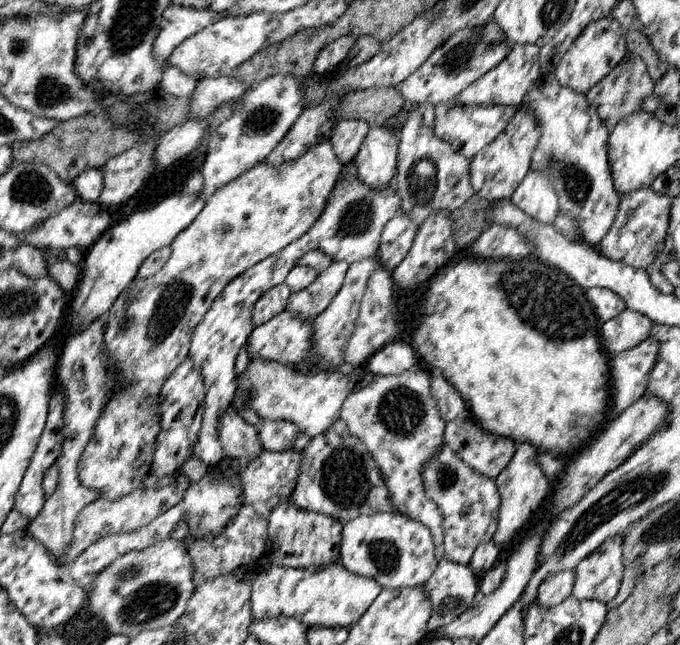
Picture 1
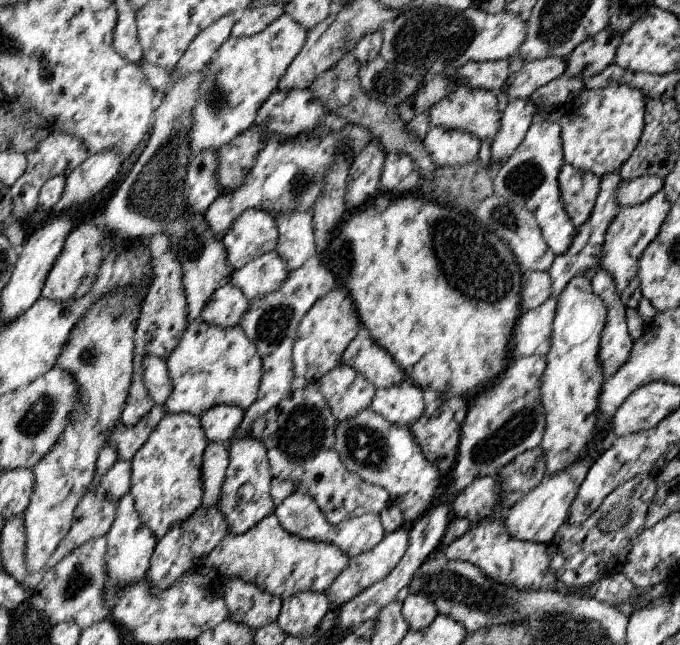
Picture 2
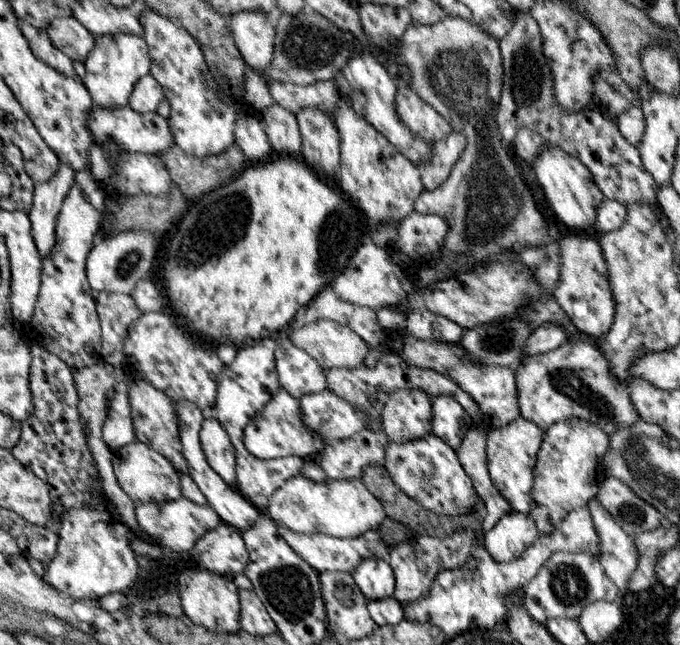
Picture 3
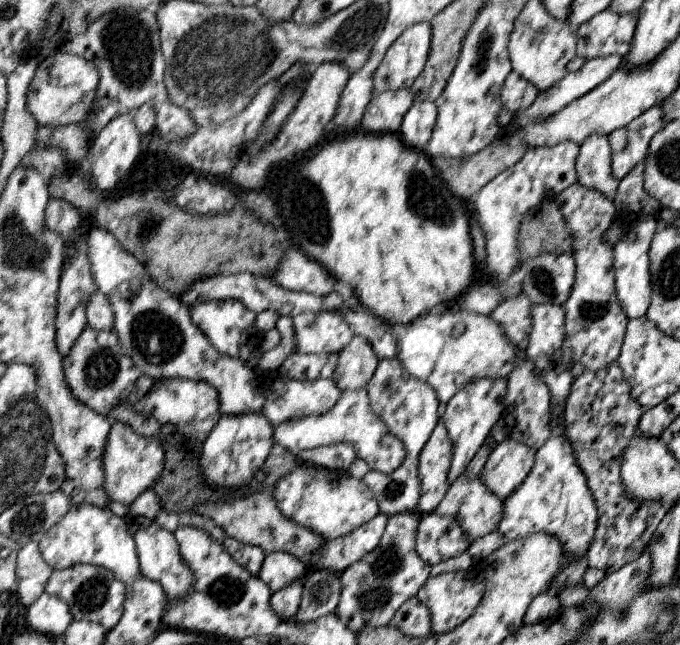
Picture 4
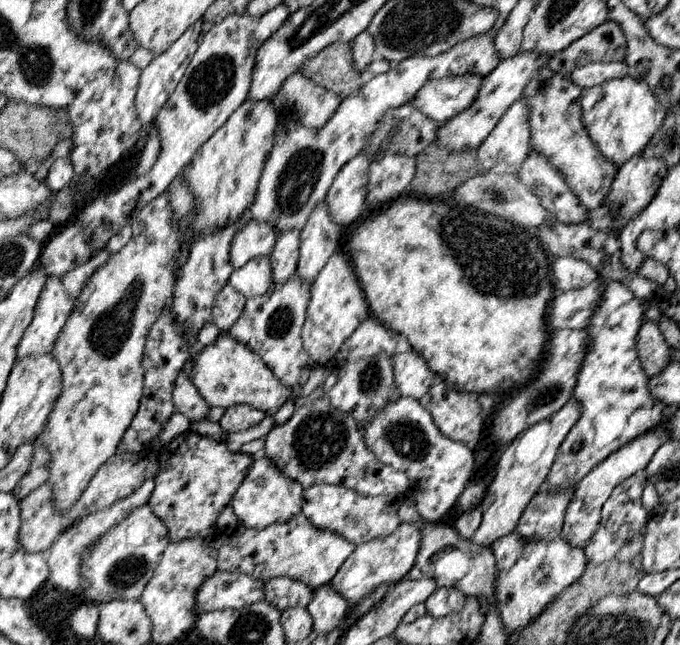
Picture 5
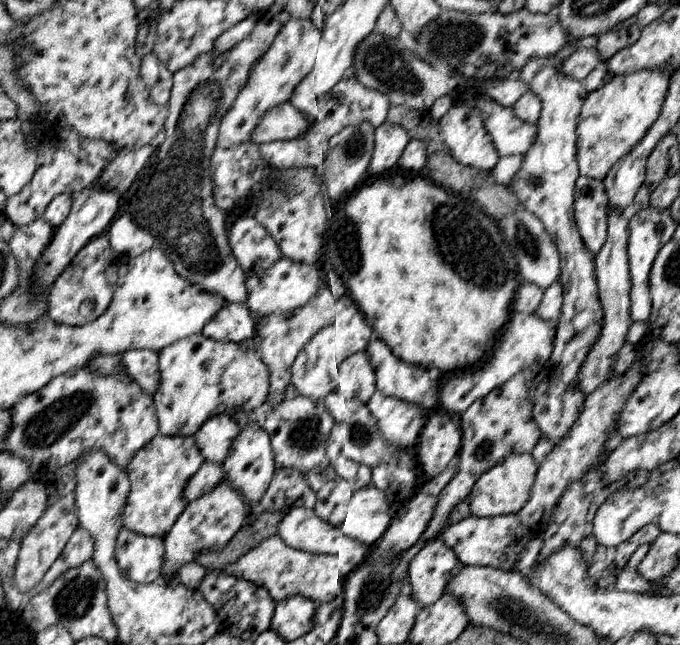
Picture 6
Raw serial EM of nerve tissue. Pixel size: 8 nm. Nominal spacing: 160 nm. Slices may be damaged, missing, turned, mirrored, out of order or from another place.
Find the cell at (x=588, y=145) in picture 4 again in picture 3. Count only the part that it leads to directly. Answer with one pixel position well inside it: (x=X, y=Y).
(x=48, y=197)

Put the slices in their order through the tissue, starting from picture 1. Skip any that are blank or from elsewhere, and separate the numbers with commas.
1, 5, 2, 6, 3, 4

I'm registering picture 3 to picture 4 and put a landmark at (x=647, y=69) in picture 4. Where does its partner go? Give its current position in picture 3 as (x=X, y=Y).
(x=10, y=64)

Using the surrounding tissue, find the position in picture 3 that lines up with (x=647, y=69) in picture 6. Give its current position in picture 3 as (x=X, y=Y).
(x=24, y=58)

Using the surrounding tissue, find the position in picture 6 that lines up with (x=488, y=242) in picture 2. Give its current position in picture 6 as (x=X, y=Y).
(x=497, y=244)

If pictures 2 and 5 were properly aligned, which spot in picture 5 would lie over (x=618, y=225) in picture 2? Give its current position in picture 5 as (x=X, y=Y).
(x=643, y=214)

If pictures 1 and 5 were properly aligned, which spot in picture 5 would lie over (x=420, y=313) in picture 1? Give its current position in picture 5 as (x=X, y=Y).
(x=380, y=283)

